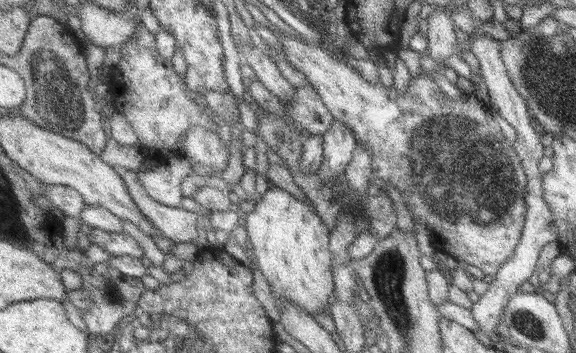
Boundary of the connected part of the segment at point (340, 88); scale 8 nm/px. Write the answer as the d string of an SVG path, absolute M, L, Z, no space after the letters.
M279 29L280 35L279 42L283 48L283 53L286 55L286 59L294 65L296 69L299 69L303 75L309 79L311 86L317 91L317 94L322 98L327 110L337 122L341 122L353 130L355 138L358 142L364 143L369 147L369 151L372 151L373 161L373 177L383 180L387 185L393 186L402 195L404 204L408 209L411 216L420 221L423 227L427 228L430 233L430 239L434 245L444 251L447 255L452 256L457 261L462 260L463 263L467 263L469 268L477 275L489 275L492 276L499 266L503 262L506 262L510 258L512 249L518 245L519 239L522 235L522 225L526 217L526 203L523 201L525 196L526 183L522 165L519 165L517 161L518 157L513 153L513 147L508 143L498 125L493 121L493 117L487 113L481 101L479 101L474 95L468 96L465 94L460 95L459 101L451 101L447 95L443 94L443 91L439 88L439 85L431 79L430 73L420 73L420 78L412 79L410 84L410 90L406 94L401 93L397 87L385 87L379 80L375 83L369 83L366 79L357 73L353 67L339 56L335 57L327 50L322 49L319 45L312 45L309 43L301 43L297 41L294 36L284 33Z

